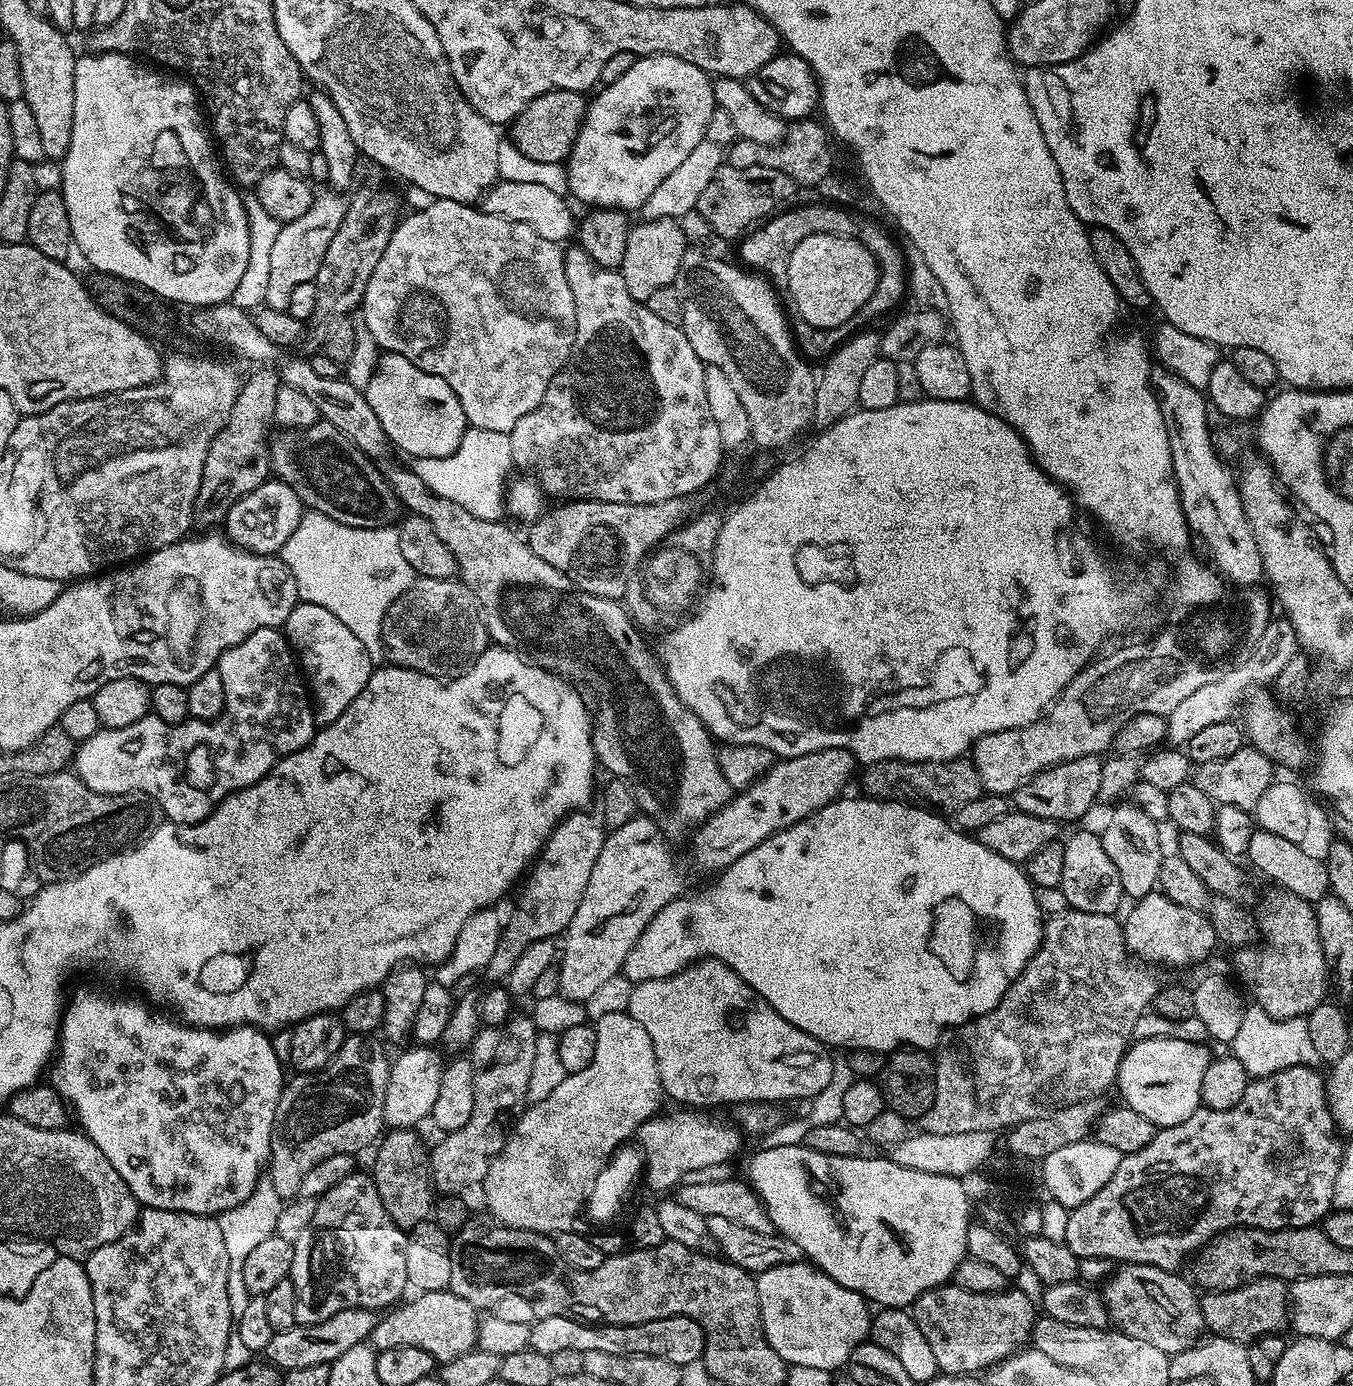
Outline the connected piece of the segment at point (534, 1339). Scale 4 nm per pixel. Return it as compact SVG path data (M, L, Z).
M541 1316L531 1323L527 1347L533 1348L538 1354L554 1355L557 1350L598 1350L605 1354L650 1354L650 1358L666 1358L666 1362L678 1365L697 1363L704 1355L704 1335L702 1326L685 1316L658 1318L641 1324L589 1324L574 1318L561 1316Z

